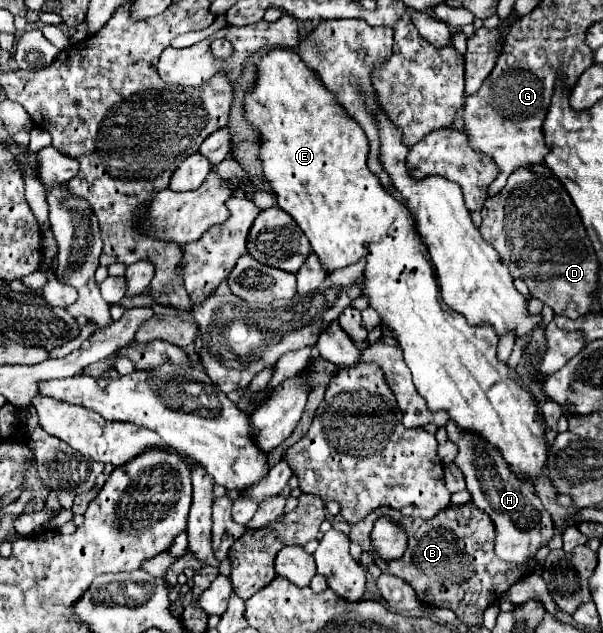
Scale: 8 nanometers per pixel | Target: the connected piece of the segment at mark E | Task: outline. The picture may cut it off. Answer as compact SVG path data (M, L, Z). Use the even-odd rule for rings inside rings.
M272 48L260 58L256 68L256 84L248 94L244 94L244 120L260 136L258 158L262 162L264 180L276 194L278 206L296 220L300 230L308 236L314 254L322 260L322 266L328 272L356 264L362 258L366 260L364 296L370 298L370 306L394 330L394 336L404 350L404 362L412 372L412 382L426 400L428 408L448 410L450 420L460 428L482 434L520 474L540 474L546 466L546 430L536 400L520 384L516 370L510 370L496 358L498 336L494 336L494 328L468 326L458 312L442 308L428 248L418 236L406 206L394 200L382 188L380 180L370 174L368 138L360 124L346 114L336 96L294 50Z

